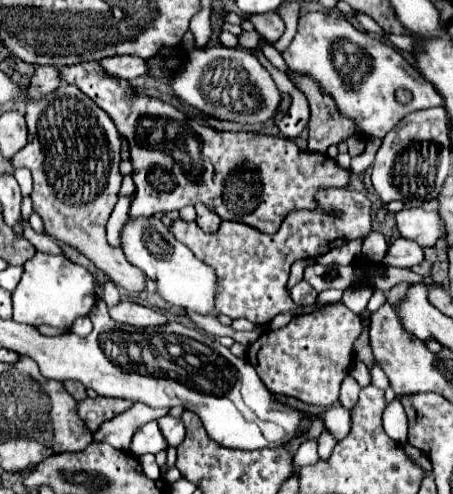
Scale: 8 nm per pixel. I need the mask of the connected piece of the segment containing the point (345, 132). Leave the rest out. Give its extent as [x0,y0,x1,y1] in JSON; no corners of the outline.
[287,70,357,152]

